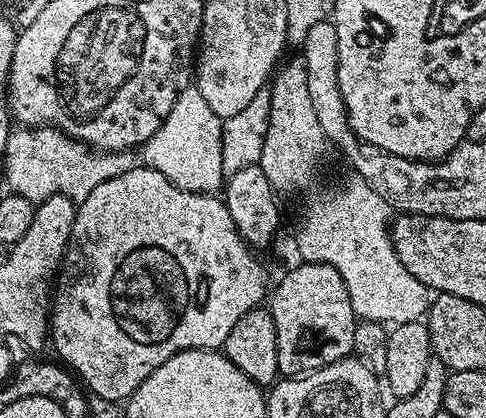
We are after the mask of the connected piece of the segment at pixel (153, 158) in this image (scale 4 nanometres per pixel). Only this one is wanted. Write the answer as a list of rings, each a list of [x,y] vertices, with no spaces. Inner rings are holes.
[[[188,86],[181,90],[181,94],[177,94],[177,102],[173,102],[173,110],[169,110],[165,122],[161,122],[157,134],[153,134],[153,138],[142,145],[142,163],[165,174],[173,186],[186,192],[218,193],[225,184],[222,170],[222,126],[223,121],[217,114],[213,114],[201,90]]]

